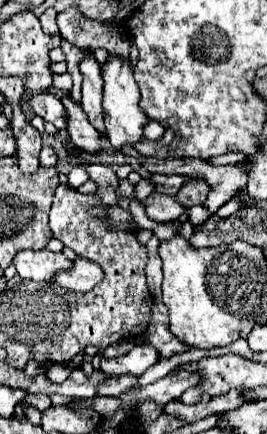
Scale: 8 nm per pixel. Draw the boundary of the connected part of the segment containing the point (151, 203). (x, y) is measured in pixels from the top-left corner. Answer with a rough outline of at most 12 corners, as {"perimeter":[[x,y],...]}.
{"perimeter":[[151,193],[145,213],[157,223],[175,221],[185,209],[175,197]]}

